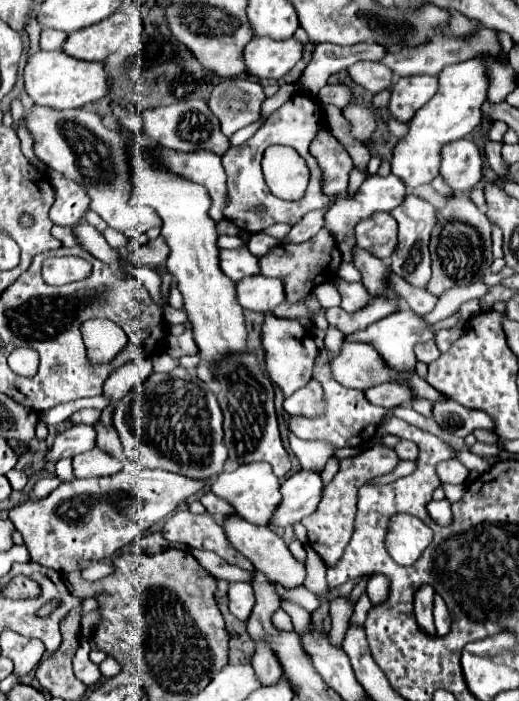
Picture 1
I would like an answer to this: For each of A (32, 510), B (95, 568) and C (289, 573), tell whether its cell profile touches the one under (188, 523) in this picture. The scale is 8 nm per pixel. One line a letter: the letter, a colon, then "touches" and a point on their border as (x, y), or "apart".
A: touches (170, 514)
B: apart
C: touches (234, 546)

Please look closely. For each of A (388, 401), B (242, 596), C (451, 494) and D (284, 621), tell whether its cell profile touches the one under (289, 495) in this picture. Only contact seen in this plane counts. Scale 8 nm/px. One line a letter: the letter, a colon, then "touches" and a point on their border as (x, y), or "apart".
A: apart
B: apart
C: apart
D: apart

